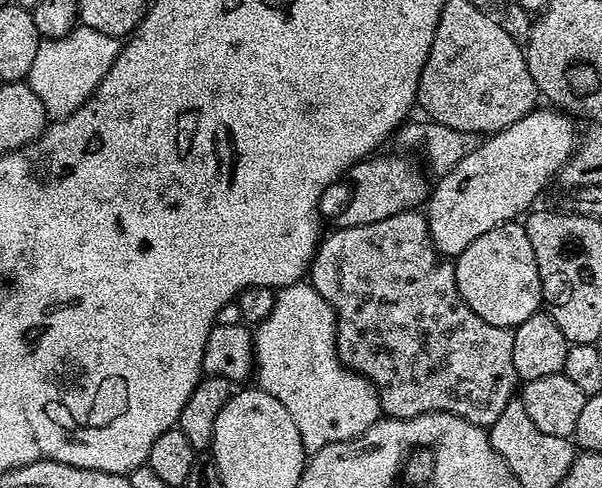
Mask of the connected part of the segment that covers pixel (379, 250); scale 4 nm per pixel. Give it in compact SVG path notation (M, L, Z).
M419 210L394 213L394 217L386 217L386 221L374 221L374 225L358 225L357 227L337 227L329 230L321 238L312 259L310 282L314 290L326 297L328 304L336 310L336 348L341 361L351 371L365 375L376 386L380 395L380 409L385 416L393 419L413 419L425 415L427 411L445 411L451 415L462 417L474 425L485 429L498 421L502 409L517 394L518 380L514 369L514 330L510 327L490 325L490 321L482 321L470 305L462 301L456 284L456 265L451 258L445 257L432 246L432 238L428 232L428 220Z

